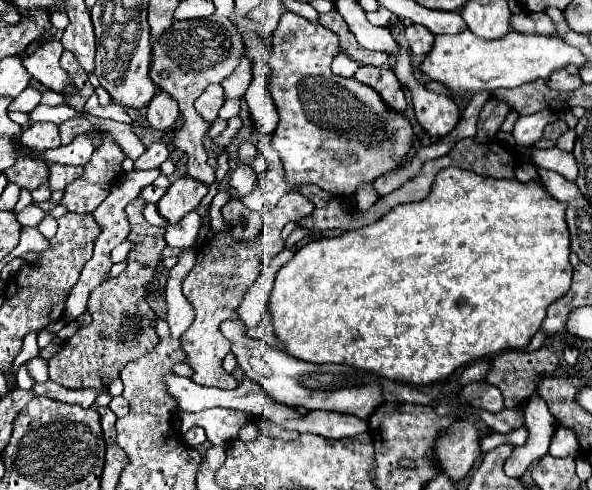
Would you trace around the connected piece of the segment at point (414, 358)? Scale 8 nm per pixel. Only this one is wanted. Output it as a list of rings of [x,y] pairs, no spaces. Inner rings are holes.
[[[446,167],[440,171],[440,175],[436,177],[434,181],[434,187],[432,187],[432,193],[424,199],[424,201],[418,201],[418,203],[402,203],[398,207],[394,207],[388,215],[384,215],[382,221],[378,223],[372,223],[372,225],[366,225],[366,227],[360,227],[356,231],[348,231],[344,235],[338,235],[338,237],[328,237],[328,239],[318,239],[318,241],[310,241],[306,243],[304,247],[300,247],[296,251],[296,255],[278,271],[276,275],[276,281],[274,281],[274,287],[272,287],[272,293],[270,293],[270,299],[268,299],[268,311],[270,311],[270,317],[272,317],[272,327],[274,327],[274,335],[278,337],[278,341],[284,345],[284,353],[296,357],[296,359],[302,359],[302,361],[308,361],[308,363],[344,363],[344,365],[350,365],[354,369],[360,369],[360,371],[370,371],[378,377],[384,377],[384,379],[392,379],[392,381],[398,381],[398,383],[404,383],[404,385],[412,385],[412,387],[422,387],[422,385],[432,385],[436,381],[446,381],[456,369],[460,369],[462,365],[470,365],[472,361],[478,361],[482,357],[494,357],[502,351],[508,351],[508,349],[524,349],[530,345],[530,339],[532,335],[540,329],[540,323],[542,319],[546,317],[546,307],[562,297],[568,289],[570,289],[570,281],[572,281],[572,265],[568,261],[568,255],[570,255],[570,235],[568,235],[568,227],[566,227],[566,221],[564,221],[564,211],[566,211],[566,203],[560,203],[556,201],[554,197],[550,197],[544,187],[538,183],[538,181],[530,181],[530,183],[520,183],[516,179],[490,179],[490,177],[480,177],[472,171],[464,171],[460,167]]]

